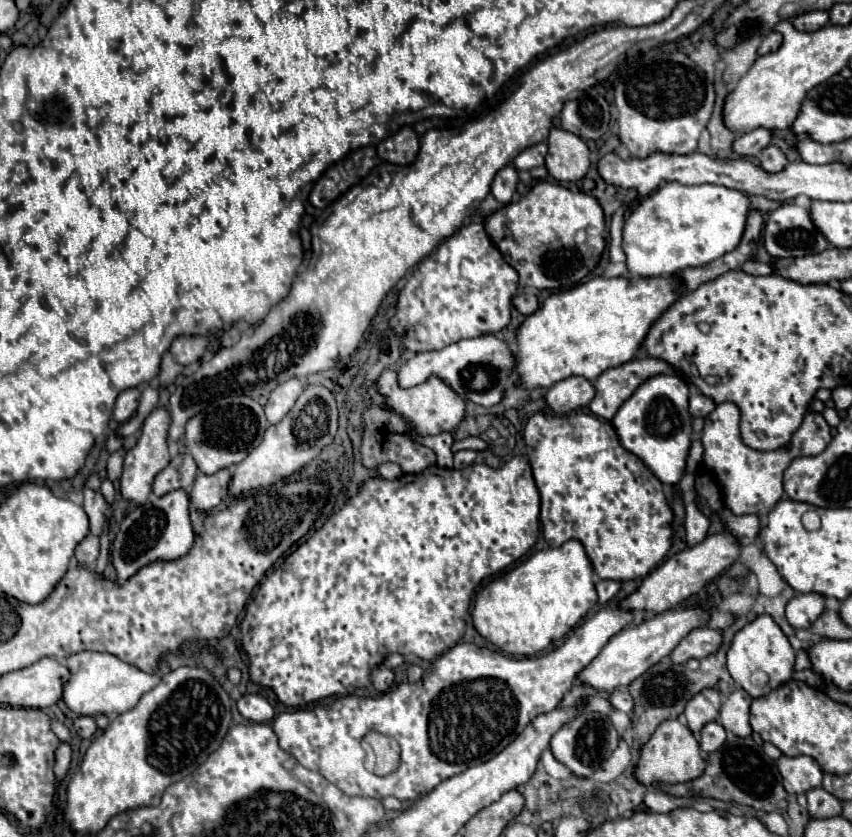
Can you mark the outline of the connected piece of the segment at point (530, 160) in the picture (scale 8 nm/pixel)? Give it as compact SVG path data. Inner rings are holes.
M538 143L538 145L532 145L530 149L524 149L516 159L514 159L514 167L518 171L530 171L534 167L540 167L544 165L544 157L548 153L548 145L546 143Z

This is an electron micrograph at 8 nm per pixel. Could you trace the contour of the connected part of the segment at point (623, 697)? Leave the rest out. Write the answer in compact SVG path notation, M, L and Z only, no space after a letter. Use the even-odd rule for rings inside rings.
M616 689L616 691L612 691L610 697L608 697L608 701L610 701L610 705L612 705L614 711L630 713L630 709L632 709L632 697L630 697L630 693L628 693L626 689Z

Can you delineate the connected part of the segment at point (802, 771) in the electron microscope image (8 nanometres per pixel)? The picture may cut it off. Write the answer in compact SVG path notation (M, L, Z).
M782 755L778 759L778 769L784 779L786 791L790 793L806 793L814 787L820 787L824 775L820 765L806 755L798 755L798 757Z

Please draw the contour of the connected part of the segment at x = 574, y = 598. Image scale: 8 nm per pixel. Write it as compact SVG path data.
M580 541L536 551L520 565L484 585L472 609L474 629L508 655L532 657L560 641L598 601L590 559Z

